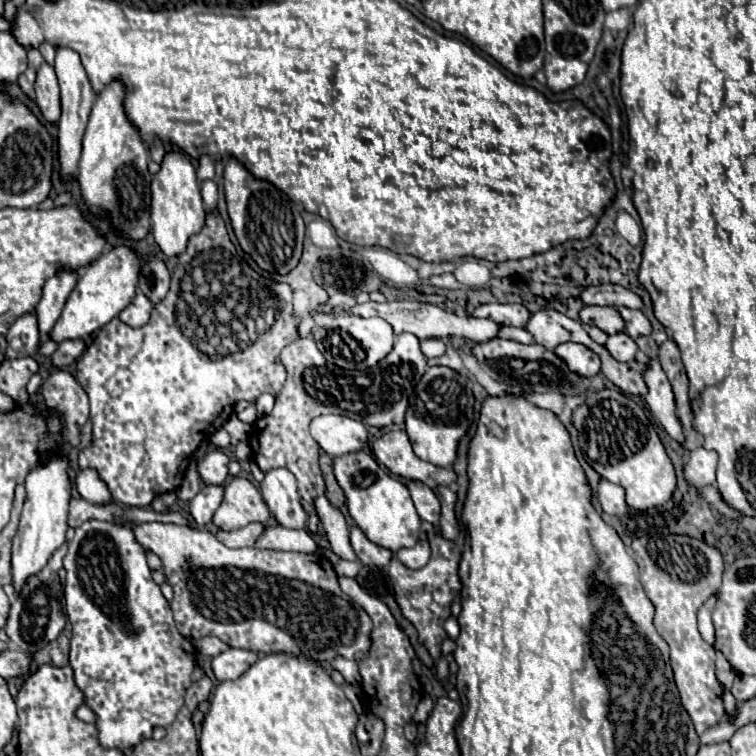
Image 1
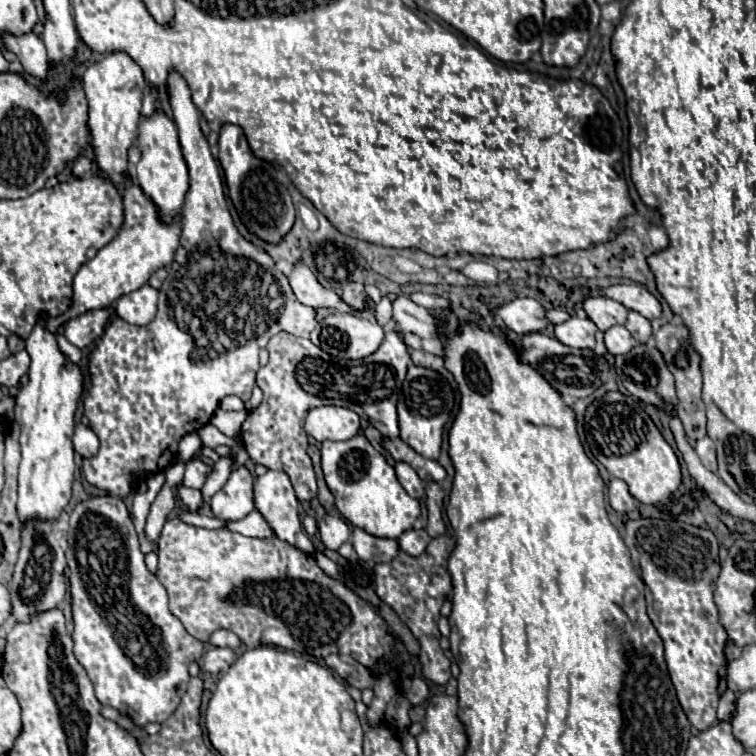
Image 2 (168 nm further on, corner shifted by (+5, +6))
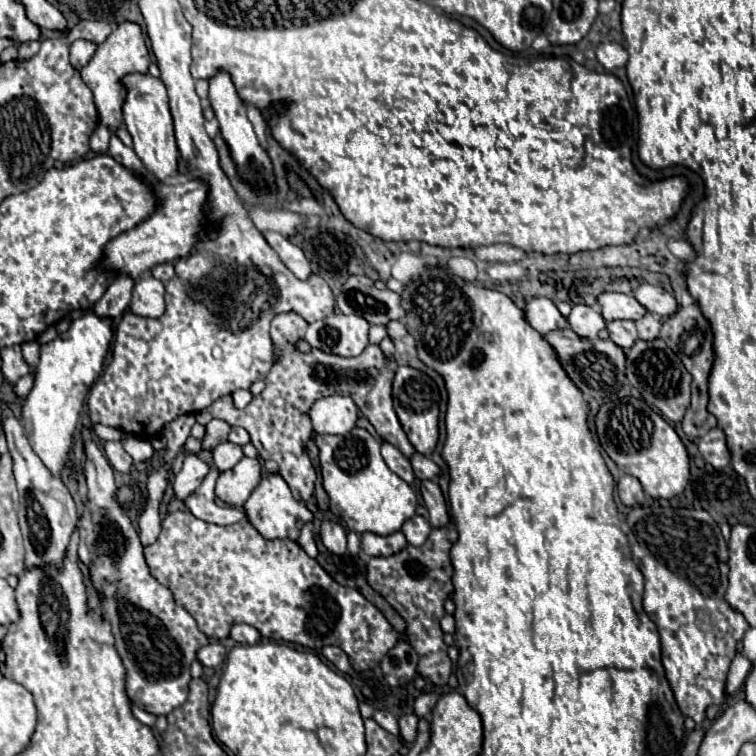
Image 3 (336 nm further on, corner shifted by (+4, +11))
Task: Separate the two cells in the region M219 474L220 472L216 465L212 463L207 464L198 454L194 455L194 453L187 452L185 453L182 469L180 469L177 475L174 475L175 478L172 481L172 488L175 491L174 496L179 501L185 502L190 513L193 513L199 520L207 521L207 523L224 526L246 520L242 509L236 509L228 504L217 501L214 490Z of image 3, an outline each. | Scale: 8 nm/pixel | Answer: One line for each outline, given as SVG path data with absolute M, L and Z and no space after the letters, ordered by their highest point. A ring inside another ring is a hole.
M185 453L182 469L177 475L174 475L172 488L175 491L175 497L179 501L185 501L193 494L205 479L209 471L210 464L207 464L198 454Z
M210 463L209 471L201 485L184 501L188 511L199 520L215 525L231 525L246 520L242 509L217 501L214 490L219 474L216 465Z

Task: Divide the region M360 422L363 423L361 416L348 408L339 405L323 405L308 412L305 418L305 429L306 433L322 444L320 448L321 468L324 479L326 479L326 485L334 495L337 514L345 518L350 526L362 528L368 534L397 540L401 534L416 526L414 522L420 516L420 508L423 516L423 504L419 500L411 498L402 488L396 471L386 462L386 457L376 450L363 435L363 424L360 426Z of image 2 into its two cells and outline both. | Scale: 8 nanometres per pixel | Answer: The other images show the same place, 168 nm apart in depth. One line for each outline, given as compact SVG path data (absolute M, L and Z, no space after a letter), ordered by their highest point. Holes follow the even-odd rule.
M323 405L313 408L305 418L305 429L319 443L341 442L362 432L361 416L339 405Z
M362 432L350 440L325 441L321 444L321 468L326 485L334 495L337 514L345 518L350 526L392 540L397 540L401 534L416 526L414 522L420 516L420 508L423 516L422 502L406 493L394 468Z

